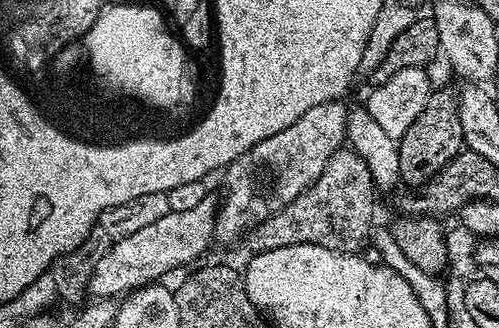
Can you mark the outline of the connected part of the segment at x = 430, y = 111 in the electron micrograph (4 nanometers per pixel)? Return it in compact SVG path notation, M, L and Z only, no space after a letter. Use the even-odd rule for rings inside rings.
M431 90L428 97L428 105L424 105L424 113L408 125L408 133L404 133L398 140L398 152L400 153L399 180L403 184L411 183L411 188L417 189L423 183L427 183L448 161L452 161L464 150L460 117L458 116L459 100L453 91Z

